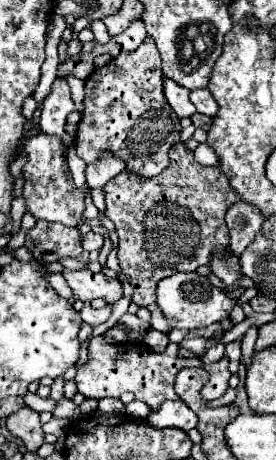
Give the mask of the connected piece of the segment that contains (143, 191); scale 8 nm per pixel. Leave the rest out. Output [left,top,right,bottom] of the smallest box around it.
[104,142,240,334]

